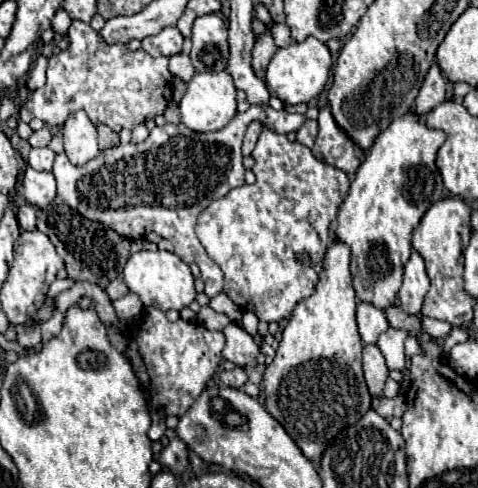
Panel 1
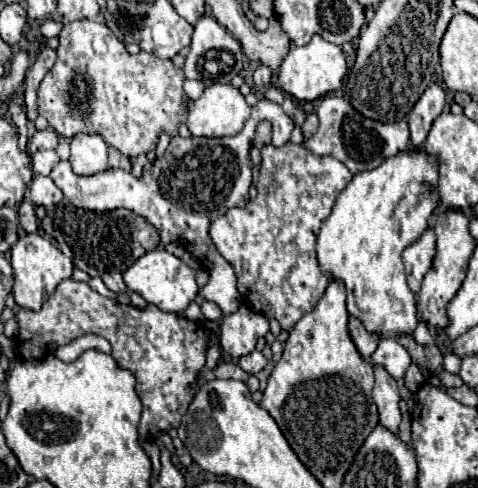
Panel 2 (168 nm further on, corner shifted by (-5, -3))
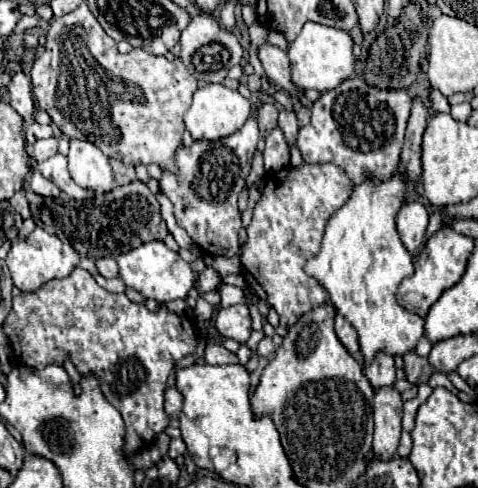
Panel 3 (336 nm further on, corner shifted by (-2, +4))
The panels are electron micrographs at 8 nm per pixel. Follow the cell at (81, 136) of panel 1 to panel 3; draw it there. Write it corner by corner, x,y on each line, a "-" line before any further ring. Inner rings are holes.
71,139
69,173
77,185
95,189
97,193
107,193
115,187
109,157
105,157
101,149
91,141

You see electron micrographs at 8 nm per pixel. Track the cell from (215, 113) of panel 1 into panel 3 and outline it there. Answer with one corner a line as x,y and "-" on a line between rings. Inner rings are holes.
205,85
193,95
193,103
185,113
185,127
193,139
221,139
243,127
251,113
251,103
235,89
225,85

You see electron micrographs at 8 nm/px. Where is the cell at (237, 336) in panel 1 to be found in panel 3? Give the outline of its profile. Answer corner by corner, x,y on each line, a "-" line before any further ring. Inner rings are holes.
249,301
241,305
233,305
227,309
217,311
215,327
225,339
235,339
239,343
245,343
251,335
251,313
249,313

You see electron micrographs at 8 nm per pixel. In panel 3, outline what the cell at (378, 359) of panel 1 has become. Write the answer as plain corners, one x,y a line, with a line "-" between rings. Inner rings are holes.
395,385
379,387
373,399
373,417
375,417
373,453
383,453
383,457
395,455
401,435
401,415
403,415
403,401
397,387

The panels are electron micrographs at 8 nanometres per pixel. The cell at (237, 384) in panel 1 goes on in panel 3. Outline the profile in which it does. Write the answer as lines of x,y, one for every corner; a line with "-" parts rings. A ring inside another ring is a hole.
209,343
205,347
205,361
209,365
229,365
229,363
239,363
237,355
227,351
223,345
215,345
215,343

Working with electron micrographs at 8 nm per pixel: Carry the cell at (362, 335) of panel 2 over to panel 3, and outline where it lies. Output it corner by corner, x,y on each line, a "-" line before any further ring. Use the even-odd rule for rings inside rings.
337,315
337,317
335,317
335,333
337,333
339,341
345,345
345,349
347,349
359,363
363,363
363,355
361,355
361,349
359,349
357,331
355,331
355,327
353,327
343,315

